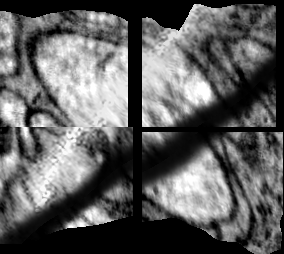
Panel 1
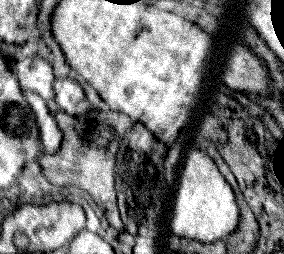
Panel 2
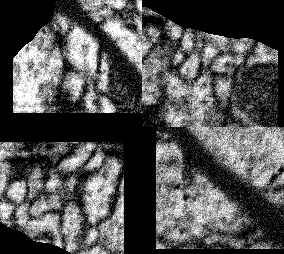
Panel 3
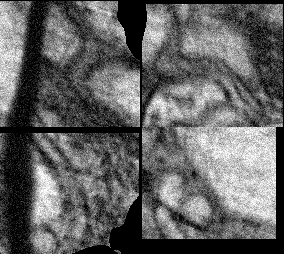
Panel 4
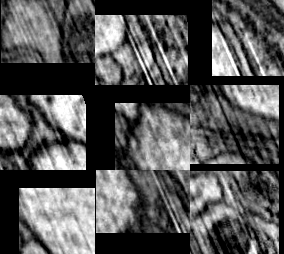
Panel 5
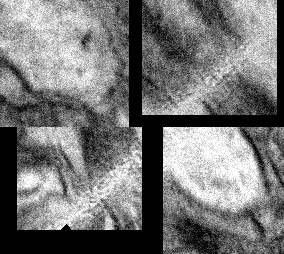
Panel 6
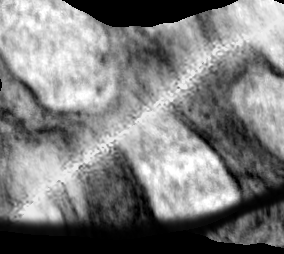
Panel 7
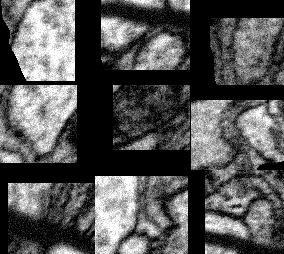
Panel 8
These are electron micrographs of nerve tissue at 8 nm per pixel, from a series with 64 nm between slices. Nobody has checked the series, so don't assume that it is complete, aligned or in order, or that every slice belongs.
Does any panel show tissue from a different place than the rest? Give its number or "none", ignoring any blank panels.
3

